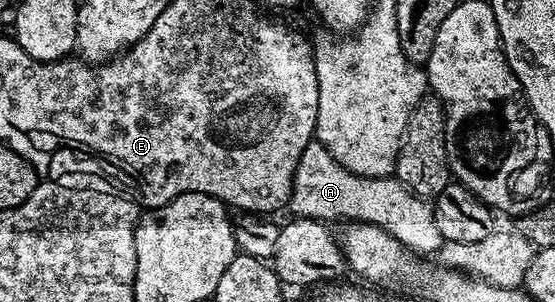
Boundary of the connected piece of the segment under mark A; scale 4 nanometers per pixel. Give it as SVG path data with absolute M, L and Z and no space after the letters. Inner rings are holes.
M316 141L309 143L307 149L301 155L301 164L297 167L297 172L293 178L293 194L289 196L289 201L287 204L288 210L293 210L292 214L299 219L319 219L322 221L330 221L329 219L341 219L340 221L352 221L355 223L368 223L369 226L378 228L385 231L389 235L393 235L397 240L404 245L407 250L416 253L421 257L429 257L434 253L441 250L443 246L443 240L441 234L439 233L439 225L435 225L435 213L433 212L432 206L426 200L422 199L421 196L416 195L413 191L408 191L408 189L400 183L396 177L386 177L384 179L368 179L362 175L353 175L347 169L343 169L343 165L339 165L335 161L335 157L331 157L331 153L322 145Z

